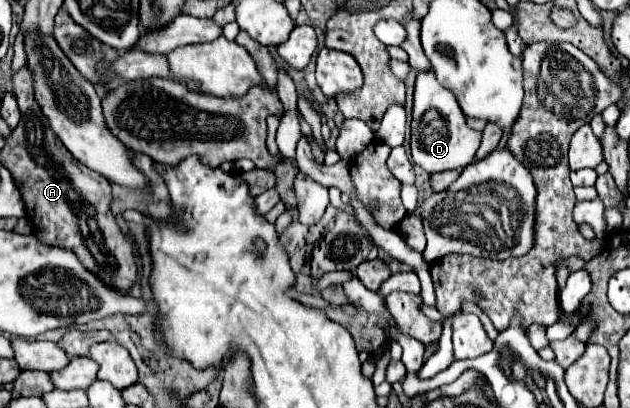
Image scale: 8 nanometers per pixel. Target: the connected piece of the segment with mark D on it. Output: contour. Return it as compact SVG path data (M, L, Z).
M418 72L416 76L416 88L414 88L414 108L412 108L412 158L414 162L424 168L426 172L434 174L434 172L444 172L444 170L462 170L464 166L468 166L470 162L474 162L476 158L476 150L480 148L480 136L482 132L468 128L466 118L458 106L458 102L454 100L452 92L448 92L446 88L440 86L440 82L436 80L434 72Z

